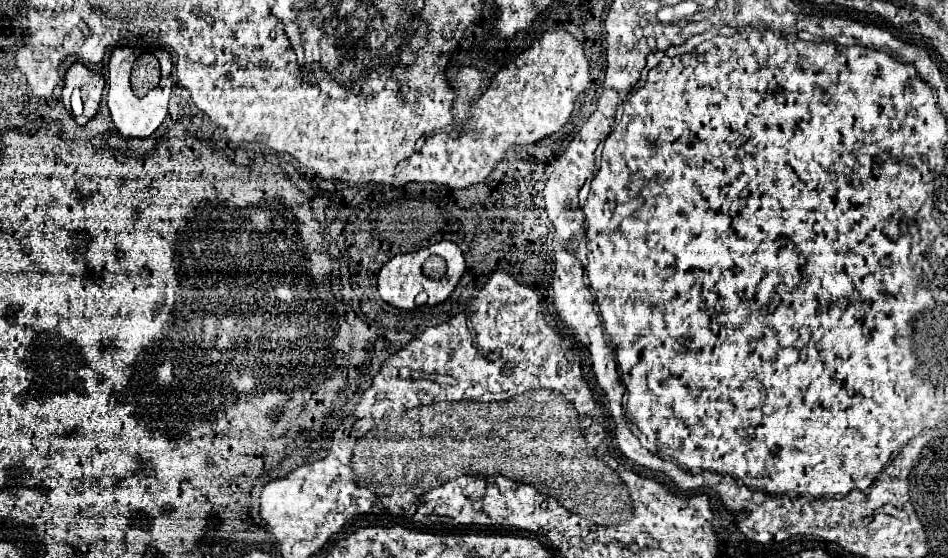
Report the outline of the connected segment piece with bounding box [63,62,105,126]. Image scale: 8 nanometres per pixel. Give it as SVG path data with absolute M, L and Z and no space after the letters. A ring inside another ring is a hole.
M75 62L67 74L65 74L65 88L63 88L63 104L65 108L69 108L69 98L71 92L75 88L81 90L83 102L85 102L85 112L81 116L75 116L75 122L85 126L99 110L99 102L101 102L101 92L105 86L105 78L93 70L89 70L85 64Z

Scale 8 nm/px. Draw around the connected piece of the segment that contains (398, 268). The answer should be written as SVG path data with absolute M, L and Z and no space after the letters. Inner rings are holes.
M439 242L439 244L433 244L429 246L427 250L419 250L419 252L409 252L409 254L397 254L395 258L391 258L379 272L379 294L385 302L389 302L391 306L395 308L405 308L405 310L411 310L411 308L417 308L417 306L423 306L423 304L429 304L429 306L435 306L439 302L443 302L457 286L459 278L463 276L463 270L465 270L465 260L463 260L463 252L459 250L457 244L453 242ZM429 256L443 256L447 260L447 274L439 280L431 280L431 278L425 278L423 272L421 272L421 266L423 262L429 258Z

